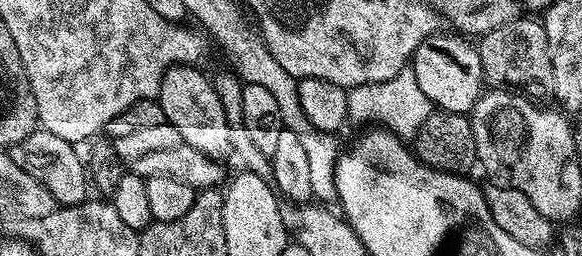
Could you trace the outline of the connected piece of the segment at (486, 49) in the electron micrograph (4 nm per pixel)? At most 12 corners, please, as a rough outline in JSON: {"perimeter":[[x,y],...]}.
{"perimeter":[[534,16],[481,35],[485,81],[554,98],[548,36]]}

